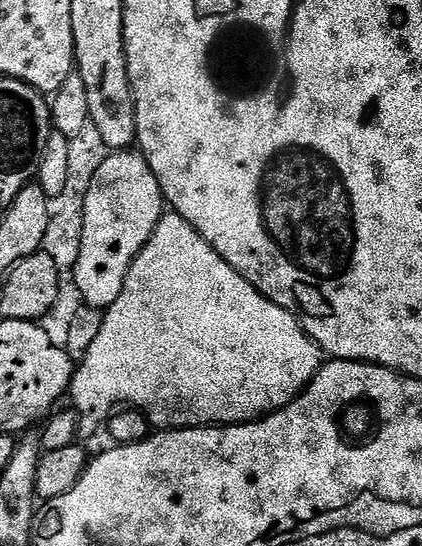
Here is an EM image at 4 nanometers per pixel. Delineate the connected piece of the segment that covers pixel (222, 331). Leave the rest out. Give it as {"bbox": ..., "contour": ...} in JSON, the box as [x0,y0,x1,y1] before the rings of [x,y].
{"bbox":[68,210,323,437],"contour":[[[170,210],[163,215],[152,238],[143,246],[138,257],[132,262],[124,282],[124,290],[120,290],[120,298],[116,298],[113,306],[105,309],[100,334],[89,347],[87,356],[77,365],[74,378],[70,381],[68,396],[69,399],[74,399],[72,408],[78,418],[79,433],[83,437],[94,436],[100,432],[100,429],[119,406],[141,412],[158,430],[253,424],[254,421],[260,420],[264,416],[271,416],[272,413],[291,404],[313,382],[314,375],[318,373],[323,363],[323,353],[315,344],[314,339],[302,329],[298,319],[288,310],[276,306],[268,297],[261,296],[239,272],[232,270],[232,266],[228,266],[228,262],[224,262],[224,258],[220,258],[220,254],[216,254],[216,250],[212,250],[212,246],[208,242],[204,242],[204,238],[192,225],[184,222],[184,218],[180,218],[177,212]]]}

